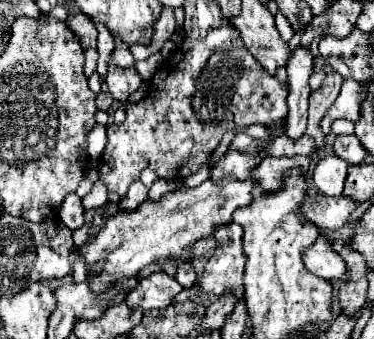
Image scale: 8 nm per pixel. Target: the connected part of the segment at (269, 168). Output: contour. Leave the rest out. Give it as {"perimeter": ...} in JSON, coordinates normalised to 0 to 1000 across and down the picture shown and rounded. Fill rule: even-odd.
{"perimeter":[[[791,457],[791,463],[711,463],[706,481],[695,481],[695,493],[684,493],[674,504],[674,516],[652,534],[636,534],[631,522],[594,522],[588,540],[572,540],[567,528],[545,534],[540,546],[519,552],[519,558],[476,558],[476,563],[460,563],[460,569],[444,569],[428,593],[390,593],[374,605],[369,622],[358,628],[310,628],[299,634],[278,676],[262,681],[257,699],[246,699],[219,735],[219,758],[230,770],[230,811],[235,811],[235,829],[241,829],[241,858],[251,870],[267,870],[278,864],[294,841],[305,841],[310,829],[332,823],[332,817],[364,817],[369,799],[385,788],[385,782],[401,782],[412,776],[412,764],[428,764],[428,758],[444,758],[444,752],[497,752],[508,758],[508,729],[529,711],[529,705],[545,705],[545,699],[567,699],[572,693],[572,676],[588,670],[588,664],[604,664],[620,652],[620,628],[636,617],[636,611],[658,611],[674,599],[674,558],[690,546],[701,569],[722,575],[722,569],[743,569],[759,558],[759,522],[781,504],[781,499],[797,499],[807,516],[824,510],[824,493],[829,493],[829,463],[807,463],[807,457]],[[262,770],[278,770],[278,788],[267,788],[267,799],[251,799],[251,782]]]}

